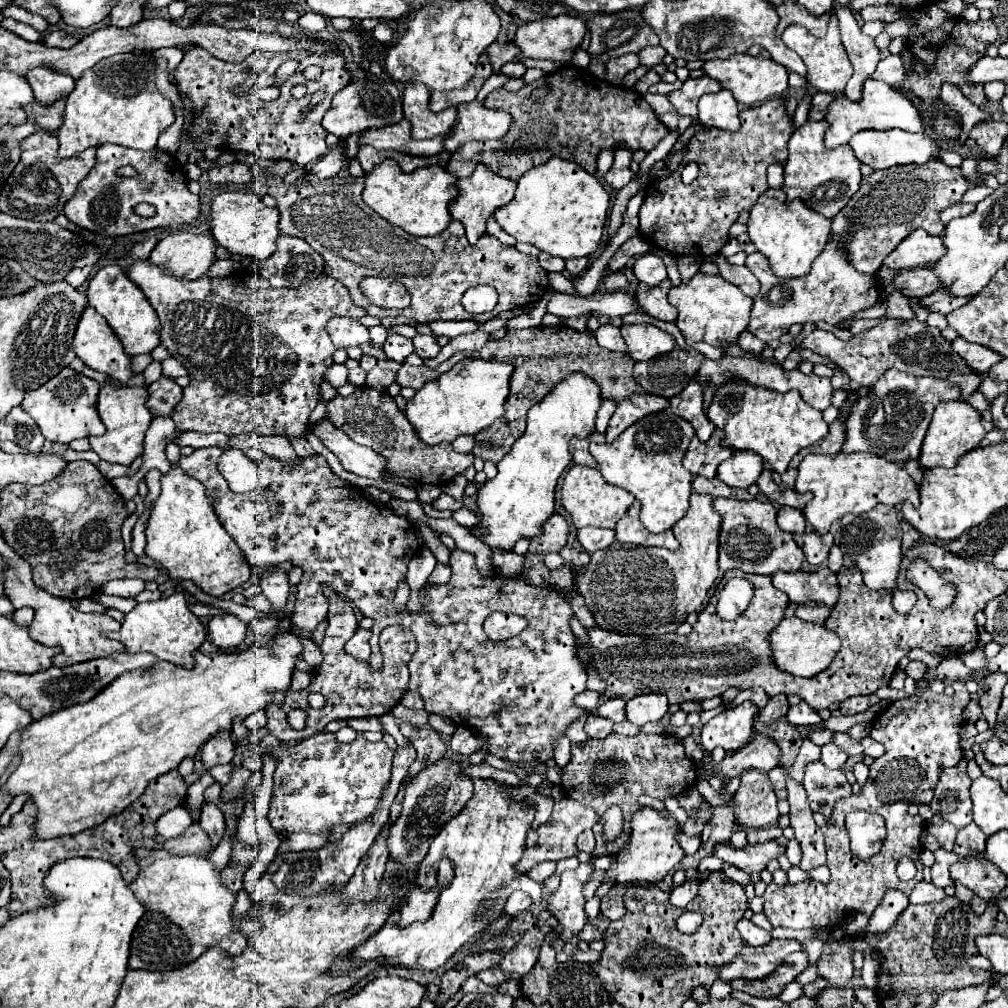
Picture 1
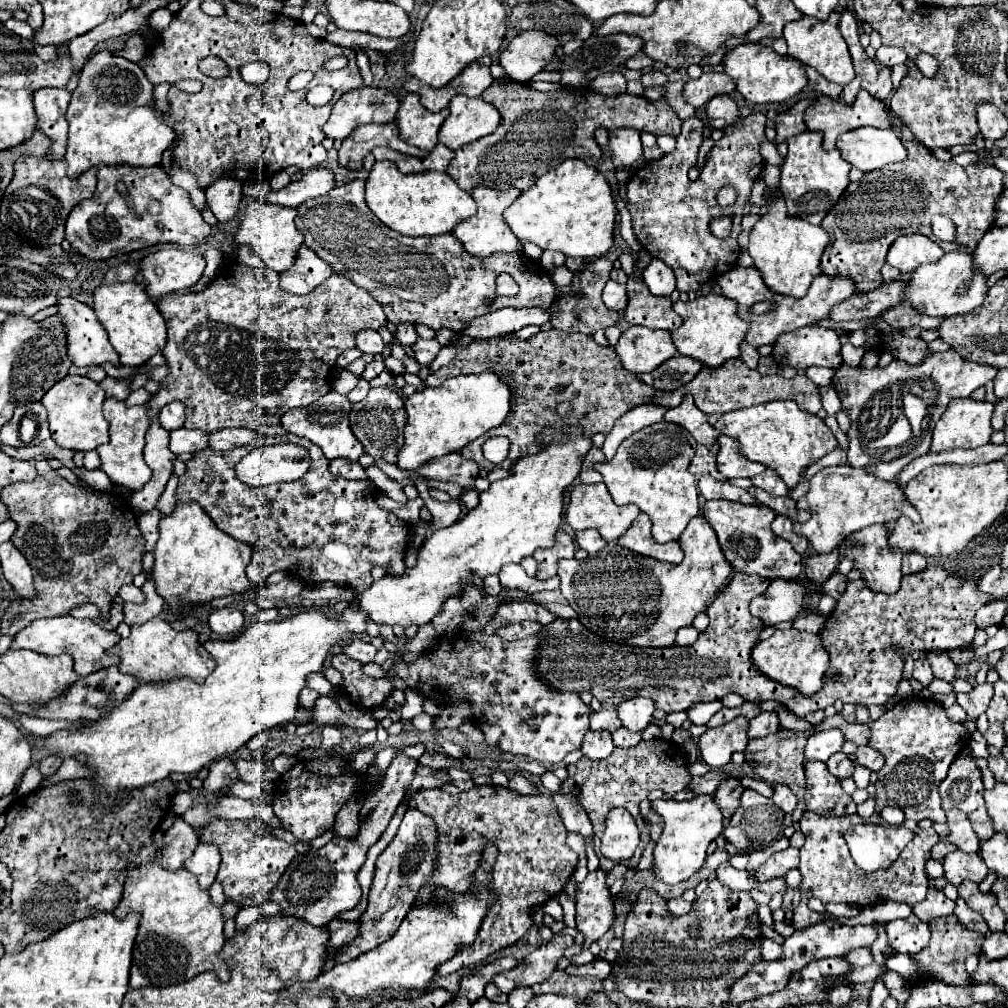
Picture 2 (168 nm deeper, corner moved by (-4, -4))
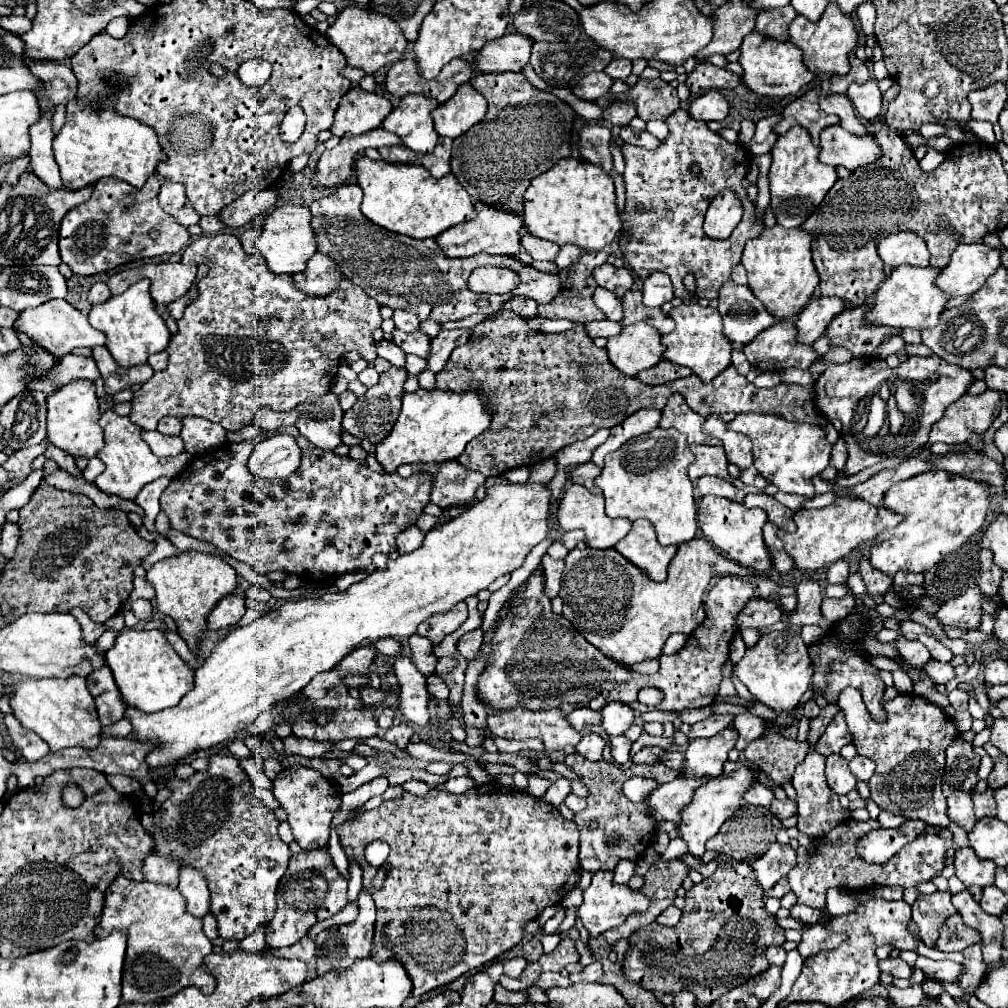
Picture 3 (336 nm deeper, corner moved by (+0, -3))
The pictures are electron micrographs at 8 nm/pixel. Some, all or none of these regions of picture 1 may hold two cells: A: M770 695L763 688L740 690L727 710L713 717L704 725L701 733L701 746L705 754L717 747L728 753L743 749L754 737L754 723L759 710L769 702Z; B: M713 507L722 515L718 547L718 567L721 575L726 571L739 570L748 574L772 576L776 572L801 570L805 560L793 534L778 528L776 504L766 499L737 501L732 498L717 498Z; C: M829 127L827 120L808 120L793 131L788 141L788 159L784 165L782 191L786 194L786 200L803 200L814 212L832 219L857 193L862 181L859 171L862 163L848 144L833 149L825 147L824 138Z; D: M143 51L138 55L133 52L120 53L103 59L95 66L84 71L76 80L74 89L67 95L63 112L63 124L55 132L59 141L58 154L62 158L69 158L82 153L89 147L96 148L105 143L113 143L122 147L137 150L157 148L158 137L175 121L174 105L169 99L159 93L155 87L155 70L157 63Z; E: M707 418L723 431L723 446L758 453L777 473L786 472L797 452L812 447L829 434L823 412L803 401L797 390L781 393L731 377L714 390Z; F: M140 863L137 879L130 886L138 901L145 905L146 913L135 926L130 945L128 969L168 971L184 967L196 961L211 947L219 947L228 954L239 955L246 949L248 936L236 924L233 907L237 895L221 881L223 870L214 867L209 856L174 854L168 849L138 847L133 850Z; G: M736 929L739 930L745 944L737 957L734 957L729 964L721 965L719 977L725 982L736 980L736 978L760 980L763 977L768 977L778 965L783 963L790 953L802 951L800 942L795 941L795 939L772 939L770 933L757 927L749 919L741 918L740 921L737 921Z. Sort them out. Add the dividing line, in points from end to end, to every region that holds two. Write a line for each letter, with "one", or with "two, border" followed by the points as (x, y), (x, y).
A: two, border (728, 708), (745, 700), (750, 700), (758, 710)
B: one
C: one
D: one
E: one
F: one
G: two, border (772, 939), (765, 944), (757, 946), (745, 943)

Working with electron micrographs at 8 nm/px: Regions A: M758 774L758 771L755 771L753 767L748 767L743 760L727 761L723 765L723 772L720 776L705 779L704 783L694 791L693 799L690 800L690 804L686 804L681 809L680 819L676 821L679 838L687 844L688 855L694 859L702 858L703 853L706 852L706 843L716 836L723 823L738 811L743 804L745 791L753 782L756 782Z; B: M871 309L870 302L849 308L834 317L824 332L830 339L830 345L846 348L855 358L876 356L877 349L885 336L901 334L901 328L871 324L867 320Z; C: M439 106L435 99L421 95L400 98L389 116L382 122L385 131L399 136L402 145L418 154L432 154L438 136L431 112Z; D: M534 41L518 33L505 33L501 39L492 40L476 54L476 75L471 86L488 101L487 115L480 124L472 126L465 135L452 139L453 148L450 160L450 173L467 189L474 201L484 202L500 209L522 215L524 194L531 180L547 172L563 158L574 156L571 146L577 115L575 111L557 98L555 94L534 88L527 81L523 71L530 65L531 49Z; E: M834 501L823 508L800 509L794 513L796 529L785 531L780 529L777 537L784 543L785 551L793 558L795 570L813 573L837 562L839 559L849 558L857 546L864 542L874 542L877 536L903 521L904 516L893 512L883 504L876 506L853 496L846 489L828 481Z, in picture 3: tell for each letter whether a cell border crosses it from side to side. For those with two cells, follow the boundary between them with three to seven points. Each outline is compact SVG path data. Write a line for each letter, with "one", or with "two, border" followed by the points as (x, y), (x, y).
A: one
B: one
C: one
D: two, border (477, 72), (479, 70), (486, 72), (522, 72)
E: one

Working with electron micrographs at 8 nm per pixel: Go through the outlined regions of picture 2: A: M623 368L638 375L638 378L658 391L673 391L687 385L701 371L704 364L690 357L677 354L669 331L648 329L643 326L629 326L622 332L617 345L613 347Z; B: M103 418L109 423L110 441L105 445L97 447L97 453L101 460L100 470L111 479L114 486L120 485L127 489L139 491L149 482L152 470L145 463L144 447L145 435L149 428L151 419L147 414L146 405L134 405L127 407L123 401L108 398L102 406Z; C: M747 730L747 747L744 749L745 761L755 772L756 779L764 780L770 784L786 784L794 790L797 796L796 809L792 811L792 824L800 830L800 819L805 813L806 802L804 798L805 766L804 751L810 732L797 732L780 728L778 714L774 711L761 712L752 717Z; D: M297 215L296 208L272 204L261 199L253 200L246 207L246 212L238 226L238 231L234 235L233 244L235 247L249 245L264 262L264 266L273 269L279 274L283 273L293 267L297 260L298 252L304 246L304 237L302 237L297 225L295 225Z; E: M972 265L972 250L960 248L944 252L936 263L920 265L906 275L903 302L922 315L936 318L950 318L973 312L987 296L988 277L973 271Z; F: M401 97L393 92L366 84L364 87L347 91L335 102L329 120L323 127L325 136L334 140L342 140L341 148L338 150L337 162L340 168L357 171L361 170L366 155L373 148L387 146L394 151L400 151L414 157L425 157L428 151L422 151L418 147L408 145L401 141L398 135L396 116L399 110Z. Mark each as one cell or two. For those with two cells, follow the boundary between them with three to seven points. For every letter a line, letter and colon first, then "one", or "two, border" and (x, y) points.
A: two, border (676, 354), (670, 356), (649, 372), (637, 374)
B: one
C: two, border (779, 727), (772, 733), (748, 740)
D: one
E: one
F: two, border (393, 122), (361, 124), (342, 140)

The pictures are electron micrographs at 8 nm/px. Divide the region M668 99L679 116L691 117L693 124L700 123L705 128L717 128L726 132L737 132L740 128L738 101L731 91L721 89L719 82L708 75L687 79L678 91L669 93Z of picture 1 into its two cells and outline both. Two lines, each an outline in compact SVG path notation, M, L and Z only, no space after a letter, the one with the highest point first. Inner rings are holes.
M703 75L698 79L687 79L678 91L669 93L668 99L679 116L691 117L693 124L698 123L698 101L702 95L720 91L719 82Z
M729 90L702 95L698 101L698 123L705 128L737 132L740 128L738 101Z

